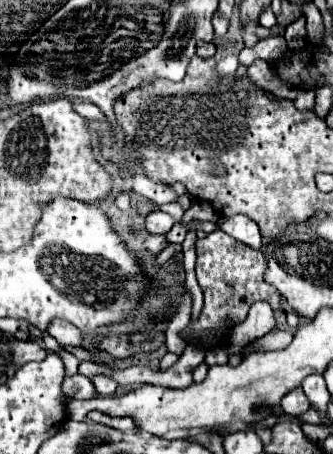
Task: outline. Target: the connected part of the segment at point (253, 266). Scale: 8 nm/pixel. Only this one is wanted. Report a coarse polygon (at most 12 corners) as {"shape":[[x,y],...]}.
{"shape":[[216,229],[196,241],[200,319],[194,341],[254,301],[278,309],[264,255]]}

